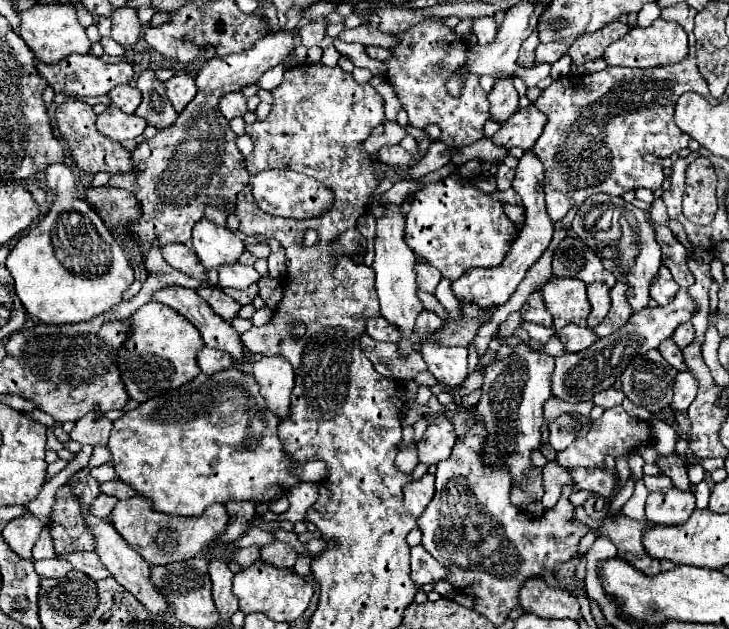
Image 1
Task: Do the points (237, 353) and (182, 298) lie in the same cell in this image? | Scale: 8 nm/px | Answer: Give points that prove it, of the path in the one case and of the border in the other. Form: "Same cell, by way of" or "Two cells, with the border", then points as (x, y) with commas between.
Same cell, by way of (222, 334), (210, 330)

